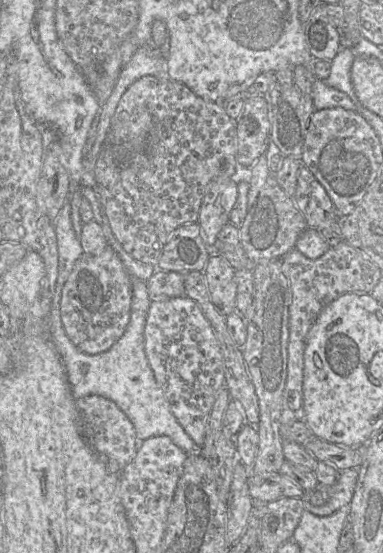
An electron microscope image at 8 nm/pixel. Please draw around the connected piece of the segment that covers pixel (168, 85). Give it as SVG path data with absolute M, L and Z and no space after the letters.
M146 75L124 92L115 115L145 107L151 115L148 131L148 164L139 168L121 168L114 161L113 146L107 142L96 159L96 193L108 217L111 230L124 250L134 259L156 266L169 237L179 226L198 221L207 186L216 178L231 178L236 169L236 119L228 116L223 103L197 96L185 84L168 76Z

